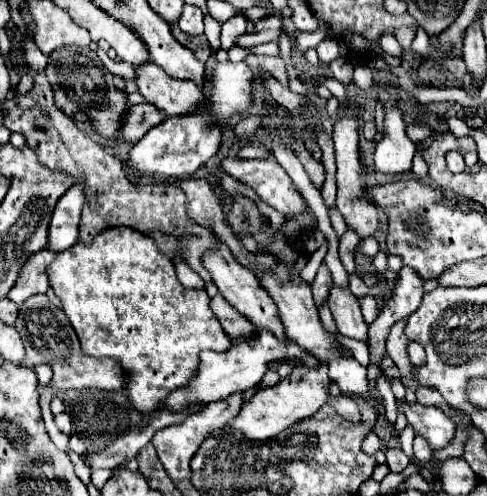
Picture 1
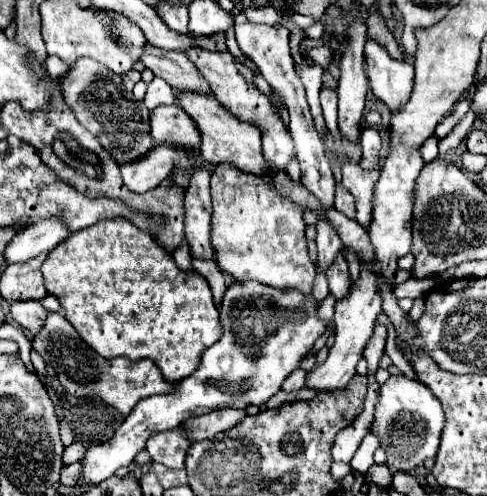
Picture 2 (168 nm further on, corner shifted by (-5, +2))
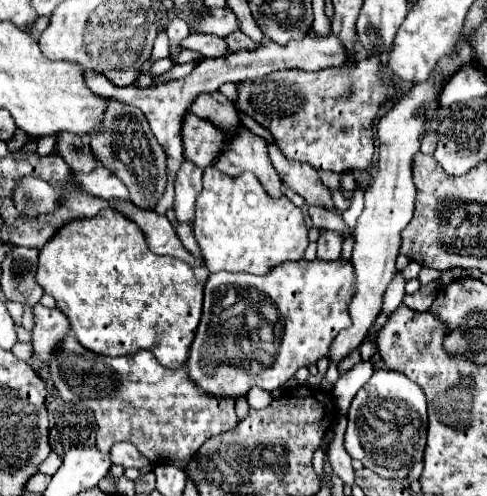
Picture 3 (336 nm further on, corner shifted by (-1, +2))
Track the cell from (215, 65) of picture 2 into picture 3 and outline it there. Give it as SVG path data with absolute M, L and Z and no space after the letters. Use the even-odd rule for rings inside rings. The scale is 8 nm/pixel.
M268 145L270 151L270 161L274 165L274 169L278 171L282 183L296 191L298 195L302 195L306 199L308 205L314 207L324 207L328 211L336 211L334 201L332 201L332 193L330 189L322 183L322 179L318 177L318 171L312 169L310 165L298 163L298 161L290 161L280 153L280 147Z

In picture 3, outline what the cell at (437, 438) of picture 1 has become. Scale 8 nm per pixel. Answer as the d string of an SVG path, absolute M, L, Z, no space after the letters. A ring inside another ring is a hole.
M378 369L350 403L344 449L352 459L362 461L366 469L372 469L380 477L404 479L414 463L422 461L426 429L426 397L420 385L396 371Z

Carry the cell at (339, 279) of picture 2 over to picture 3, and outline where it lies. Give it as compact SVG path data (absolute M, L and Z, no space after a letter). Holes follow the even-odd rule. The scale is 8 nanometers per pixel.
M322 229L318 239L318 259L334 261L340 257L340 251L342 251L342 235L338 231Z

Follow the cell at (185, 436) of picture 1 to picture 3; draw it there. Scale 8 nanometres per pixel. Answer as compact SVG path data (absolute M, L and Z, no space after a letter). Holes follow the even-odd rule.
M116 443L116 445L112 445L110 457L112 457L114 465L122 465L124 469L126 467L142 469L142 467L150 465L150 461L142 453L136 453L136 449L132 449L130 443Z

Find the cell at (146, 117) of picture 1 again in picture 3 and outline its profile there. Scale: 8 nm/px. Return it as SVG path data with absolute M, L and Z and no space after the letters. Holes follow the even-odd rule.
M186 113L182 123L182 141L184 157L200 169L206 169L216 157L220 157L220 153L224 153L228 137L210 121L200 119L194 113Z

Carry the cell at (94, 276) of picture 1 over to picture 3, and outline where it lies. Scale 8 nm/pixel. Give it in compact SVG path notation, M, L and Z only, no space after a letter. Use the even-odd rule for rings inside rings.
M106 207L96 217L68 221L68 225L40 249L36 281L56 299L56 307L70 319L70 329L86 349L108 357L150 349L164 367L186 365L188 349L200 323L204 285L196 281L192 267L184 261L154 255L138 225L122 213Z

